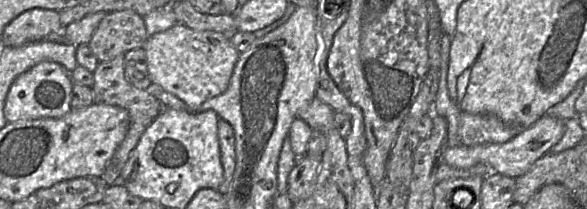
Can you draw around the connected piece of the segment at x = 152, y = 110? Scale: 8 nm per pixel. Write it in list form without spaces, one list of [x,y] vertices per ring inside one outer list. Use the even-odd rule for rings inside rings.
[[[123,54],[115,57],[111,61],[98,62],[98,66],[92,73],[94,80],[93,86],[91,87],[93,91],[93,101],[95,103],[123,108],[129,115],[129,128],[127,134],[108,161],[104,172],[100,176],[107,186],[111,186],[114,180],[121,175],[126,162],[144,131],[162,113],[162,111],[166,109],[159,100],[148,94],[146,90],[138,89],[126,80],[123,62]]]

